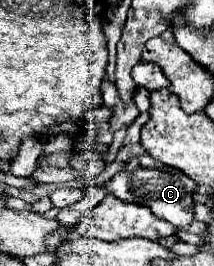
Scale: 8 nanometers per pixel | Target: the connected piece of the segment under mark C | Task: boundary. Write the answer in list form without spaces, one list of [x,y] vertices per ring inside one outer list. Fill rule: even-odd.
[[[141,155],[141,157],[131,157],[127,161],[127,169],[117,173],[111,181],[105,183],[107,191],[111,191],[115,197],[127,203],[139,203],[145,205],[153,211],[155,217],[169,221],[171,225],[179,229],[187,229],[195,215],[193,215],[193,193],[197,191],[197,183],[187,177],[185,173],[169,167],[157,167],[155,159],[151,155]]]

